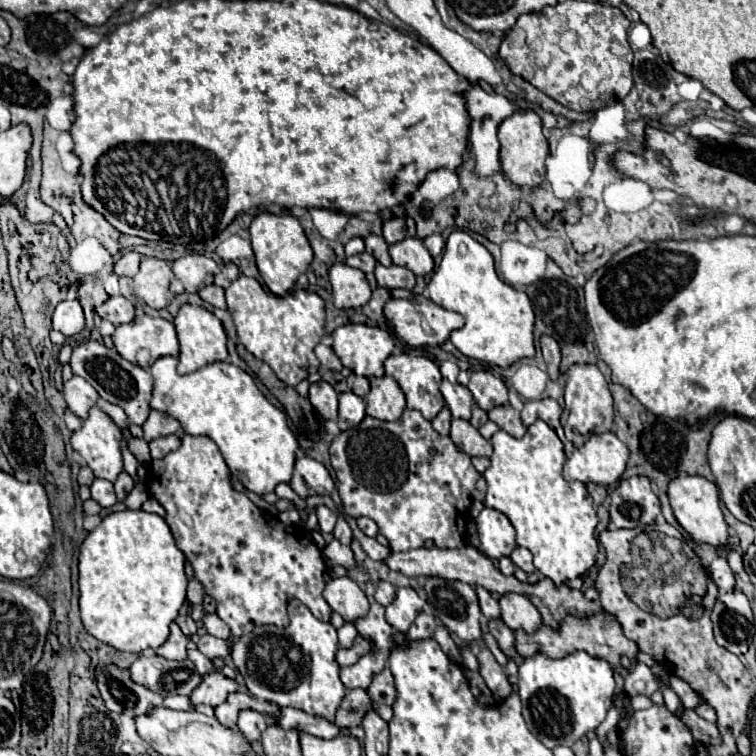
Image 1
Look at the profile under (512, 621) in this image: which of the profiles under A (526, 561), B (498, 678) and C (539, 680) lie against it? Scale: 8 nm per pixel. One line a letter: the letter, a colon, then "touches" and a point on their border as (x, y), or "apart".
A: apart
B: apart
C: apart

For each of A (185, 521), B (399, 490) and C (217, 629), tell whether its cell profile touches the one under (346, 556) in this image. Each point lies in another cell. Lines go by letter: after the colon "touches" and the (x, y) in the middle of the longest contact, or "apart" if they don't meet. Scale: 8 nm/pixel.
A: touches (324, 560)
B: apart
C: apart

